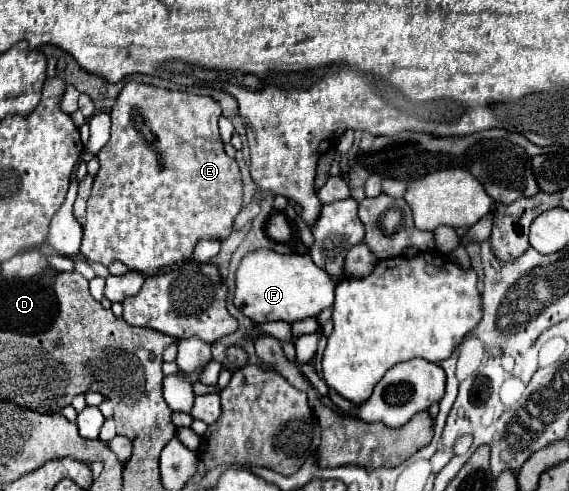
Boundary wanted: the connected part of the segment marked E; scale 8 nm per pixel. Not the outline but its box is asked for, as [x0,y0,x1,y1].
[82,81,242,275]

